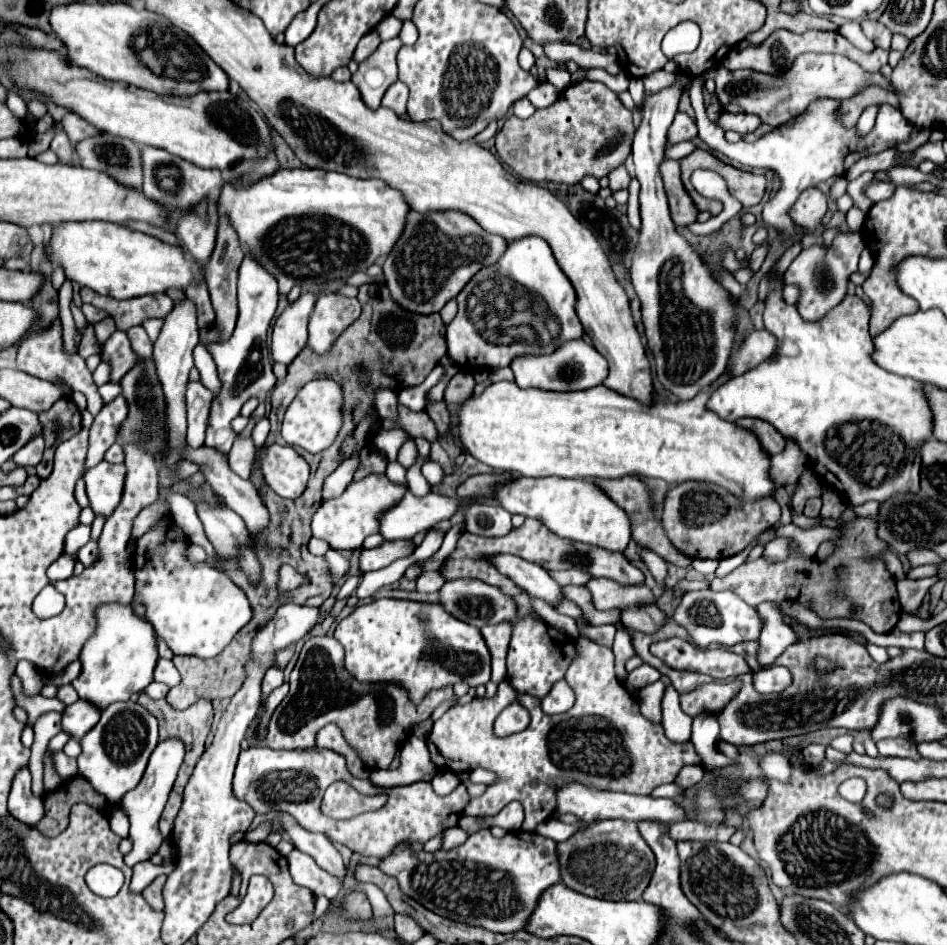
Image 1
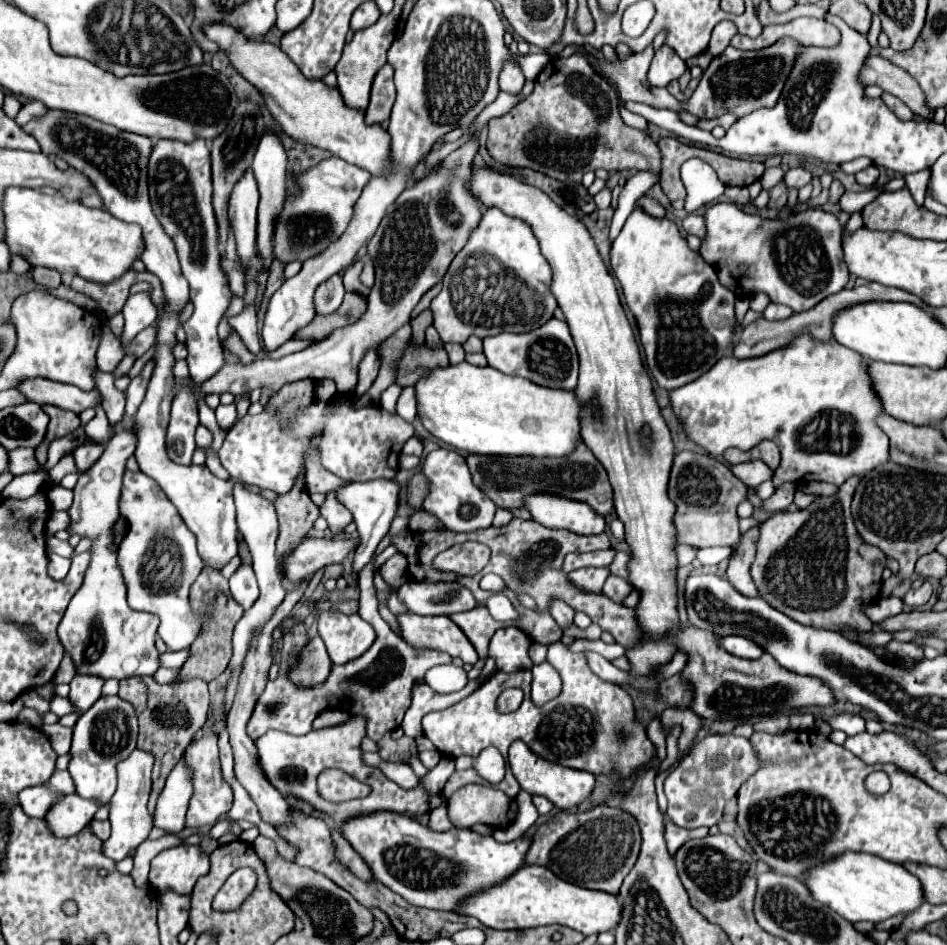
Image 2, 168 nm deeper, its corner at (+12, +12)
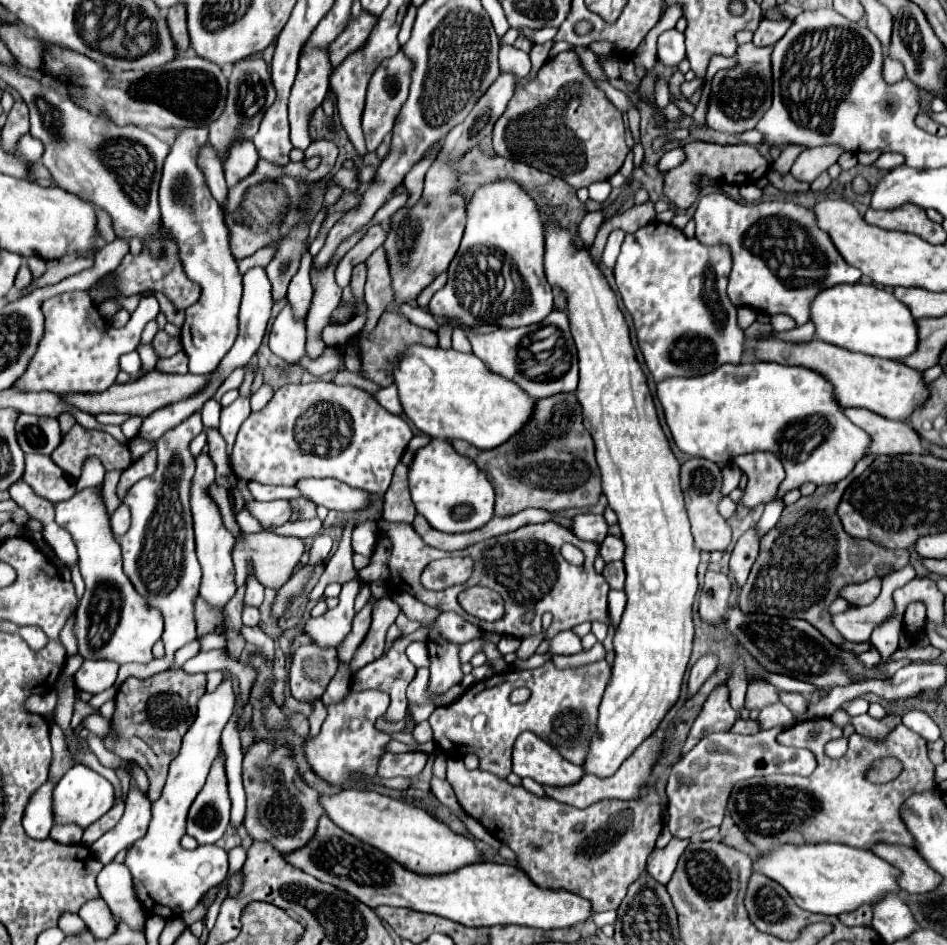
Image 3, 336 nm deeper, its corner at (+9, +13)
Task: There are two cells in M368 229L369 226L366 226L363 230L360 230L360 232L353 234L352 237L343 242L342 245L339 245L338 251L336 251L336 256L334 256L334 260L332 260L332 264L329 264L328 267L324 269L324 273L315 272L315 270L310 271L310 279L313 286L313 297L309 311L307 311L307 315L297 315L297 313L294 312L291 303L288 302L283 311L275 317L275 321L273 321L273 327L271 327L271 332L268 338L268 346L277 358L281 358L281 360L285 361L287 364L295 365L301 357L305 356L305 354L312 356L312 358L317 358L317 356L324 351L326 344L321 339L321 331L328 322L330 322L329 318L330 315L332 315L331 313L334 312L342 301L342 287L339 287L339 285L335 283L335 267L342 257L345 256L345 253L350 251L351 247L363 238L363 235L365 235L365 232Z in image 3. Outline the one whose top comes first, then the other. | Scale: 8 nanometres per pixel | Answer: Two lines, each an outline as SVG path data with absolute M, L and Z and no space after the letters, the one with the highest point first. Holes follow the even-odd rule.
M366 226L360 232L353 234L342 245L339 245L332 264L329 264L324 269L324 273L315 272L315 270L310 271L313 297L309 311L307 311L306 355L312 356L312 358L317 358L324 351L326 344L321 339L321 331L330 322L331 313L334 312L342 301L342 287L335 283L335 267L342 257L345 256L345 253L350 251L351 247L363 238L368 229L369 226Z
M287 303L275 317L269 335L268 346L277 358L295 365L306 354L308 316L299 316L291 303Z

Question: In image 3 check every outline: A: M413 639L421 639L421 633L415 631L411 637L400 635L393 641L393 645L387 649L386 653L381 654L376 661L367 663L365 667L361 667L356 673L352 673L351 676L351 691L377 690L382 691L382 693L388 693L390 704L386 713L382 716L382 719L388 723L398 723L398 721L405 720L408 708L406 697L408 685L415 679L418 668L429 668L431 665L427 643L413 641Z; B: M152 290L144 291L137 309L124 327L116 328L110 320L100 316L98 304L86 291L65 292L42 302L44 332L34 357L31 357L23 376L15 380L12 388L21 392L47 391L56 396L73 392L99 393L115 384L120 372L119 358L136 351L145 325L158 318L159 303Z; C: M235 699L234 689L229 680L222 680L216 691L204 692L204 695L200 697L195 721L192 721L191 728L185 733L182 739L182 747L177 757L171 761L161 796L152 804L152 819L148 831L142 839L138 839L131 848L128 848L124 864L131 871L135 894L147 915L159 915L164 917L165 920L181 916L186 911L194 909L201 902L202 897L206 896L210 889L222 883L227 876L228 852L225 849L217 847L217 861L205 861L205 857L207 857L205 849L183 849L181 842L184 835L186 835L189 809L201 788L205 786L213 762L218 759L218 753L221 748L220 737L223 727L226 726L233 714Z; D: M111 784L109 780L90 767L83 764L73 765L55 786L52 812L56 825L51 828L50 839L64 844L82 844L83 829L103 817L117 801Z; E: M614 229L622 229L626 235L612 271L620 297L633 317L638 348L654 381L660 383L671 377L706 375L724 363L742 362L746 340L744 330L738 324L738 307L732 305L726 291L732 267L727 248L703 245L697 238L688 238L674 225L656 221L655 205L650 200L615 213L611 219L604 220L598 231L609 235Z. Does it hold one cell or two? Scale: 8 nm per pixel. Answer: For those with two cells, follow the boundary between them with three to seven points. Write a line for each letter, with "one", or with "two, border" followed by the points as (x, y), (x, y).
A: two, border (413, 641), (405, 648), (405, 653), (418, 667)
B: one
C: one
D: two, border (56, 824), (75, 823), (82, 829)
E: two, border (655, 220), (632, 232), (626, 233)

